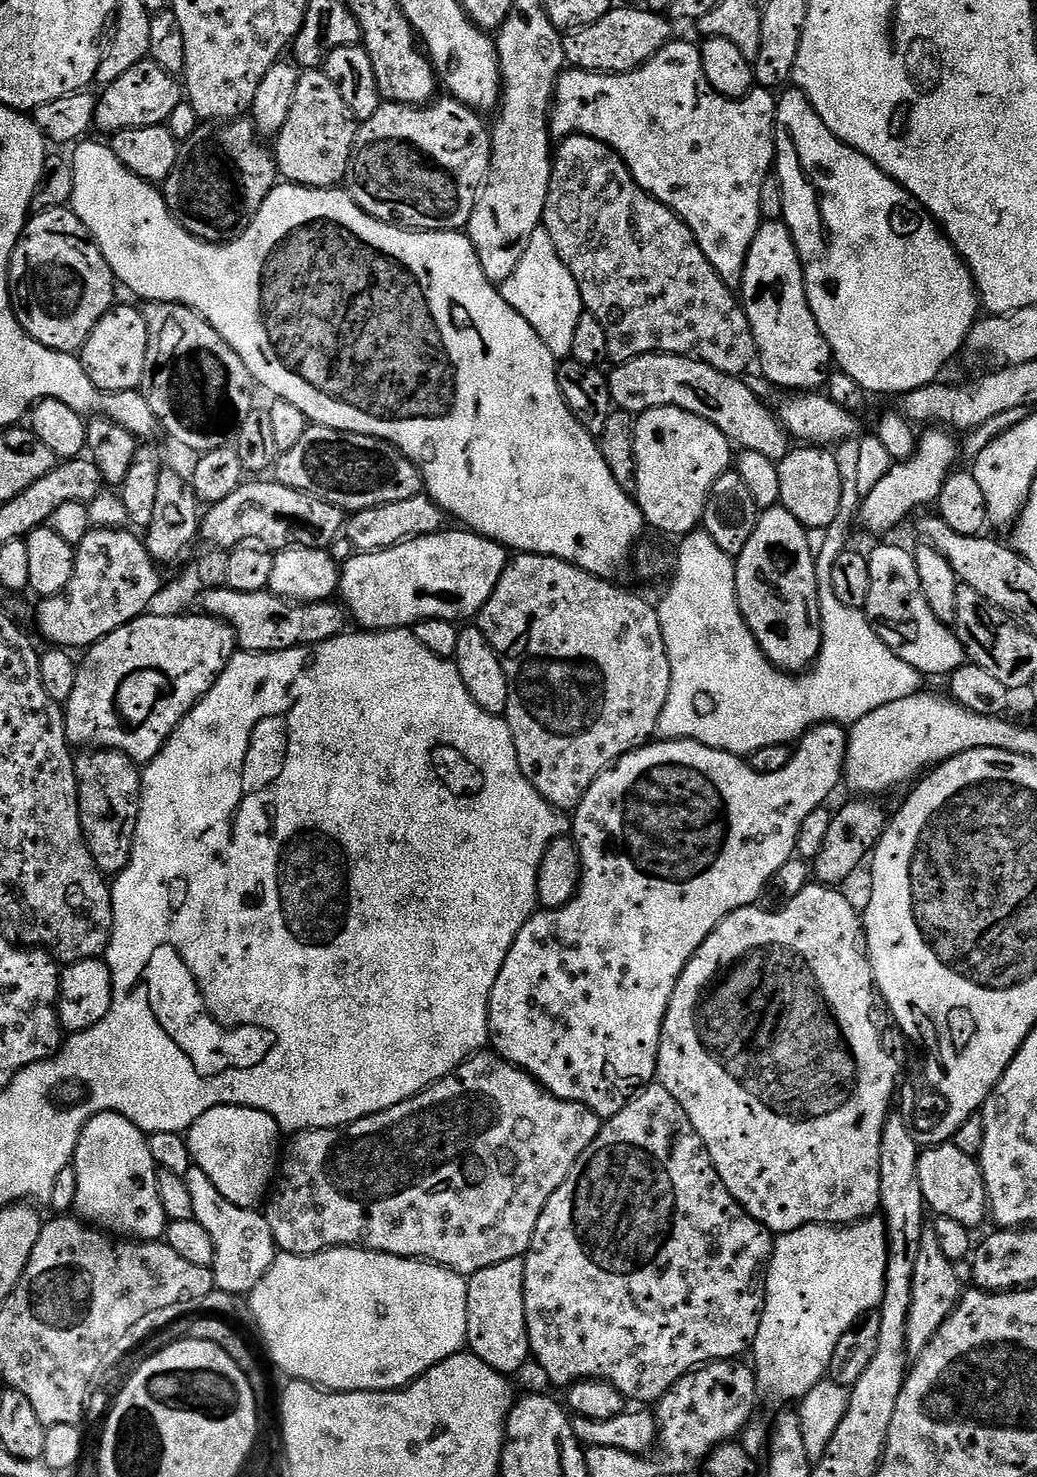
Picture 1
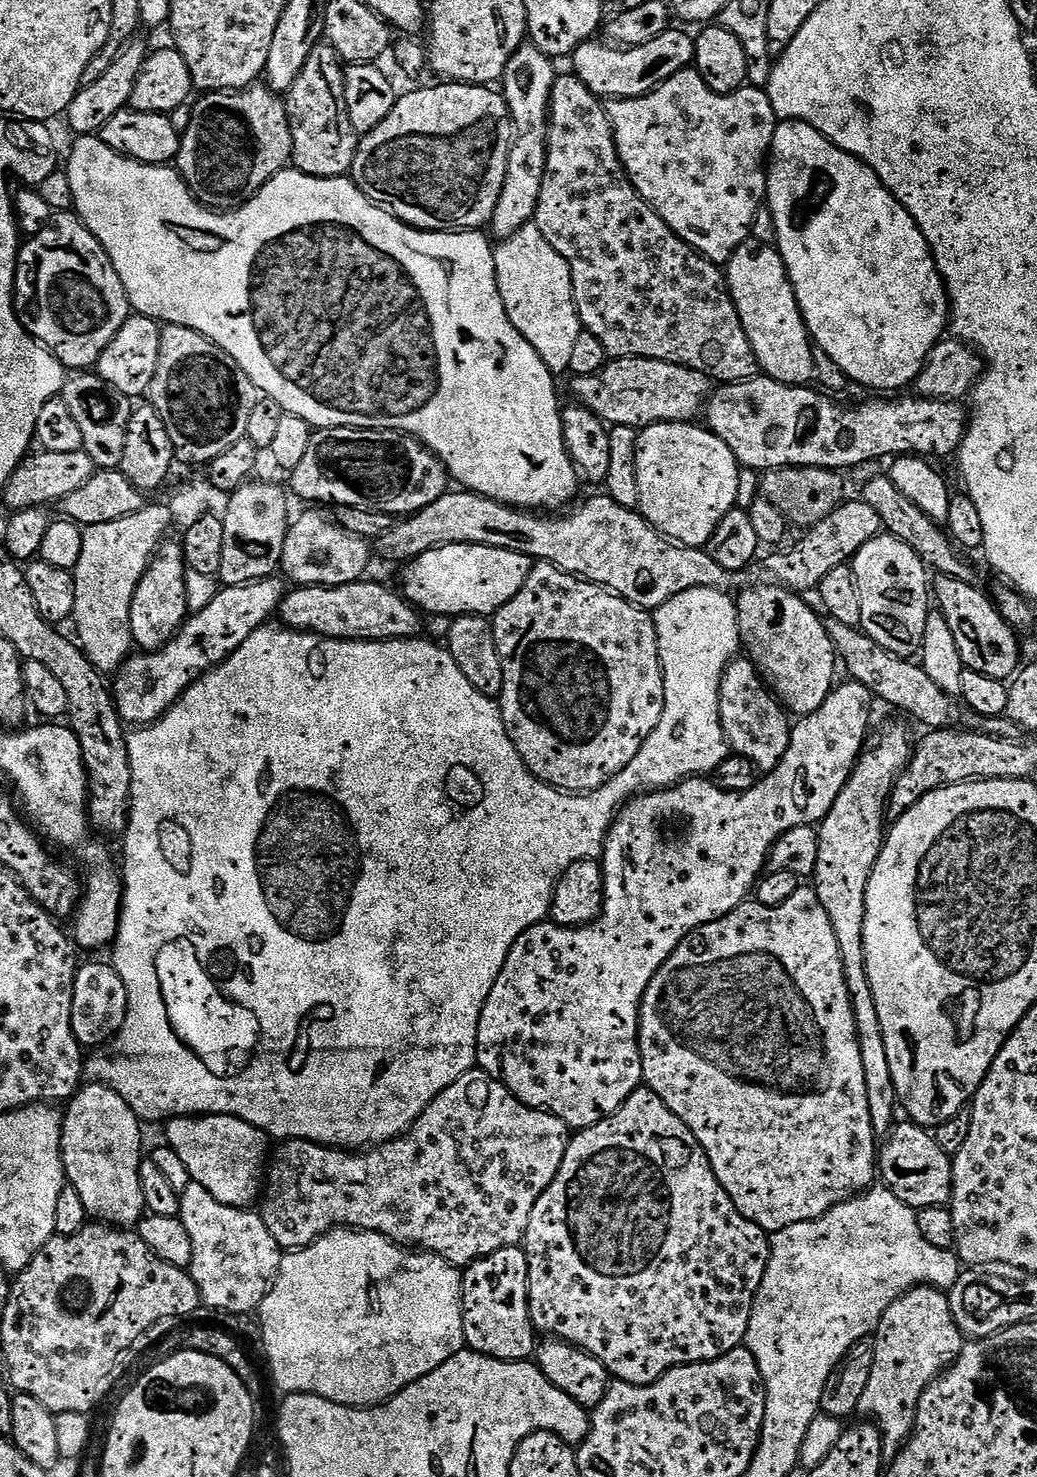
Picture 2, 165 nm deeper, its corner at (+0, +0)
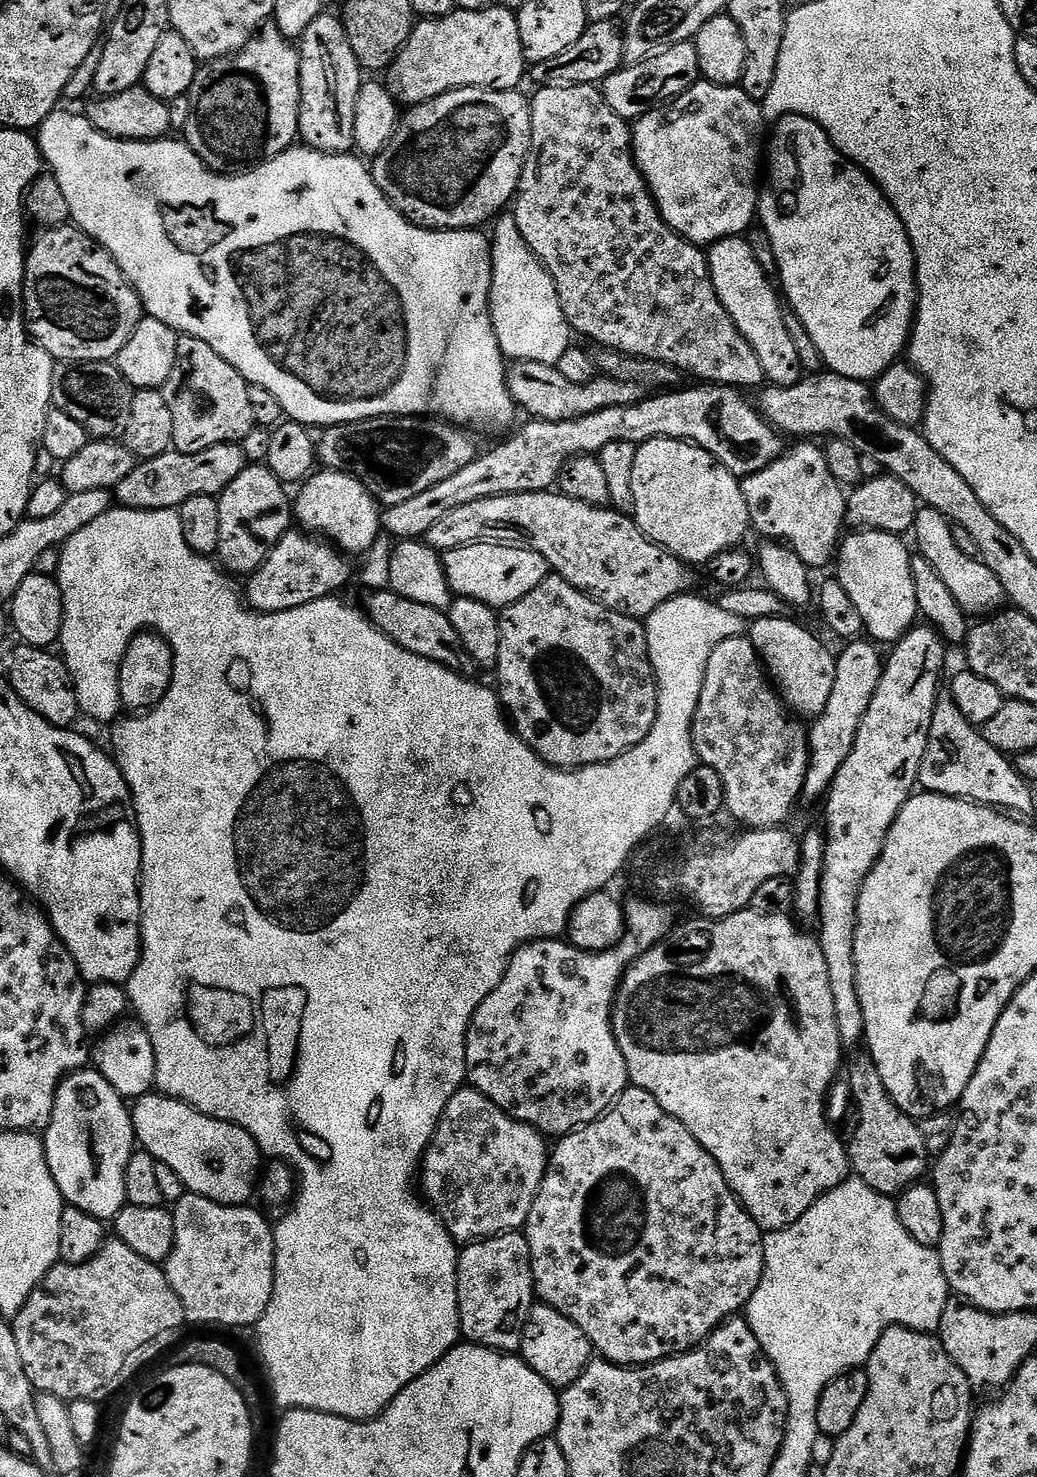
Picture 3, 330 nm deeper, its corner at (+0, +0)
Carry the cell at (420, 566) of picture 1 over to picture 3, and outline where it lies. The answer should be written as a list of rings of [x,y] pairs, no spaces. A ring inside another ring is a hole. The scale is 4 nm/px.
[[[471,544],[443,553],[442,559],[448,584],[457,597],[474,598],[497,610],[526,598],[550,574],[542,554],[528,548],[513,548],[510,544]]]

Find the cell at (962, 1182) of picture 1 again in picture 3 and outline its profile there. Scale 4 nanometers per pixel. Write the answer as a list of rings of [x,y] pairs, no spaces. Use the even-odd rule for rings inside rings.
[[[860,1054],[849,1055],[846,1060],[848,1084],[852,1087],[852,1096],[856,1099],[857,1110],[860,1111],[856,1133],[853,1134],[852,1141],[849,1139],[846,1144],[848,1163],[851,1171],[862,1182],[866,1182],[866,1186],[870,1186],[884,1196],[895,1197],[904,1189],[925,1179],[930,1168],[926,1142],[922,1142],[919,1123],[913,1117],[906,1115],[888,1097],[871,1056],[856,1055]]]

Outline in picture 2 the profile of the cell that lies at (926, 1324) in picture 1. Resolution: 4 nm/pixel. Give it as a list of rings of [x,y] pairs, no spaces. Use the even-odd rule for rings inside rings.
[[[931,1286],[911,1288],[882,1314],[872,1345],[874,1370],[862,1394],[859,1415],[867,1418],[884,1435],[885,1453],[895,1454],[907,1444],[916,1429],[922,1394],[958,1358],[966,1337],[950,1310],[948,1292]]]

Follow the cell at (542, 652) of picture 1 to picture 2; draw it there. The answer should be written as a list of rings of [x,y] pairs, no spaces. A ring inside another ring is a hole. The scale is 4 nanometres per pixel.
[[[547,562],[533,563],[526,582],[522,582],[522,590],[506,602],[491,617],[494,630],[494,642],[498,646],[498,658],[502,662],[502,694],[498,698],[500,713],[506,726],[506,734],[510,734],[510,742],[514,742],[514,750],[526,762],[526,766],[544,784],[556,788],[560,792],[573,794],[587,794],[598,790],[606,782],[610,782],[642,750],[646,738],[654,734],[658,722],[662,722],[662,710],[666,706],[666,686],[664,685],[664,671],[660,661],[658,650],[658,634],[656,622],[651,611],[632,604],[616,592],[605,588],[602,584],[591,584],[589,580],[582,580],[579,576],[572,576],[569,572],[563,572],[558,566]]]

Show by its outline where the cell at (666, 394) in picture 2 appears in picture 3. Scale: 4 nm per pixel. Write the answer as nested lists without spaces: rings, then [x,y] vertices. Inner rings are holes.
[[[516,362],[508,368],[508,389],[517,409],[524,408],[529,417],[550,422],[581,420],[582,417],[607,408],[639,404],[645,399],[645,385],[634,380],[617,380],[615,376],[601,375],[586,386],[574,386],[557,368],[542,362]]]

